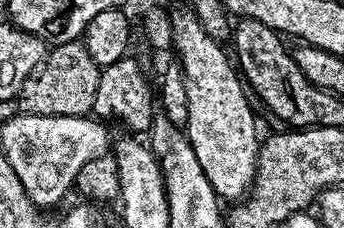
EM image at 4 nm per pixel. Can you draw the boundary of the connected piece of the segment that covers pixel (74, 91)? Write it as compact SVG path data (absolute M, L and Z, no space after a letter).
M82 40L55 45L44 57L42 66L29 74L19 88L18 112L46 117L88 116L95 108L100 72L100 65L93 59L93 55L89 55Z

